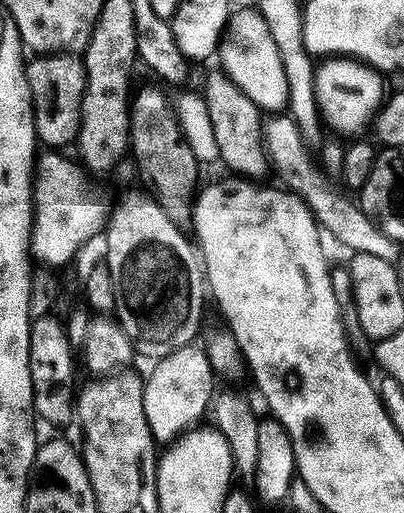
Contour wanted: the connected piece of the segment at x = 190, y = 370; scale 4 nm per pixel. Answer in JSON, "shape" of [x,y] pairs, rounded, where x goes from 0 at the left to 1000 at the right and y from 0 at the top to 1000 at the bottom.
{"shape":[[[483,671],[450,676],[421,692],[394,698],[376,719],[376,729],[364,729],[356,745],[356,791],[361,793],[361,817],[371,825],[371,840],[389,862],[411,864],[443,850],[465,830],[483,827],[495,811],[517,803],[530,782],[525,766],[525,735],[530,721],[512,686],[502,678],[485,680]]]}

